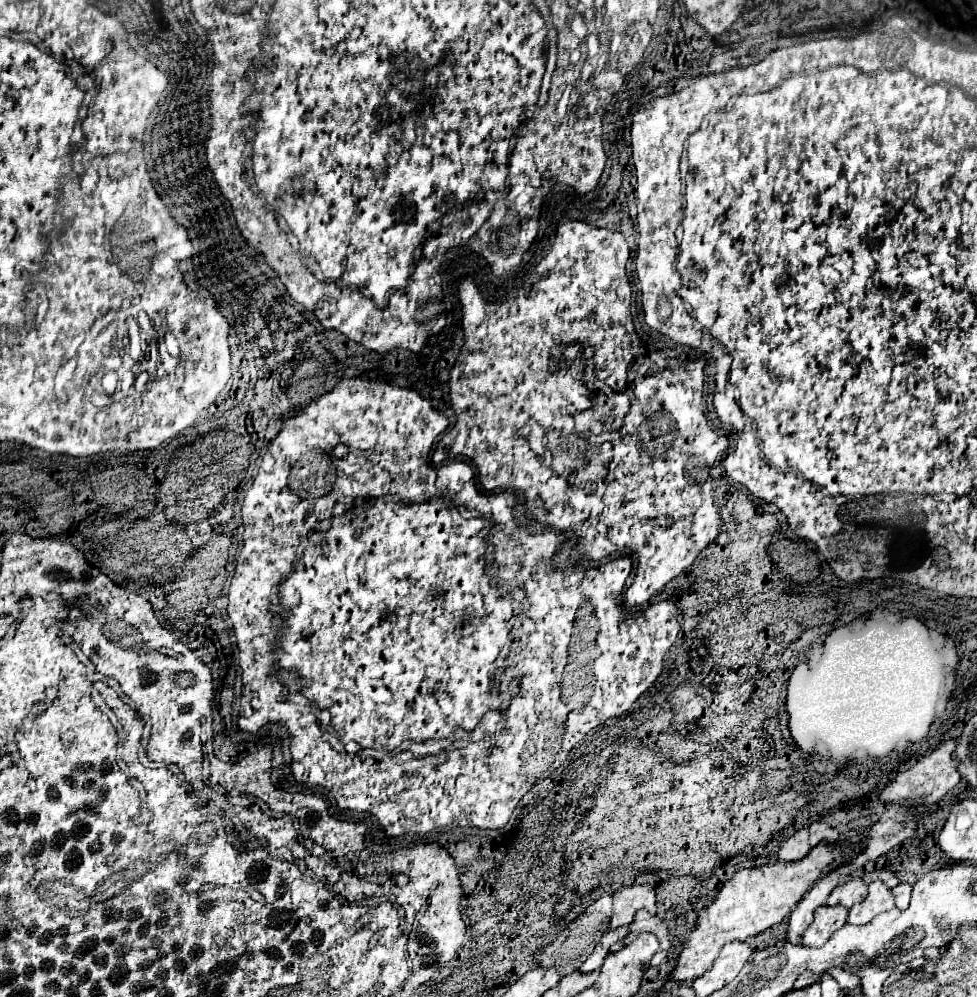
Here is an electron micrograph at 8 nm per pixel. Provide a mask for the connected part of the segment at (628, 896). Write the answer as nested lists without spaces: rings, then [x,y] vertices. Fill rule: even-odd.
[[[633,884],[633,886],[623,886],[613,894],[613,914],[609,928],[615,930],[619,926],[629,926],[633,920],[633,914],[637,910],[645,908],[649,914],[657,912],[655,906],[655,892],[653,886],[649,884]]]

